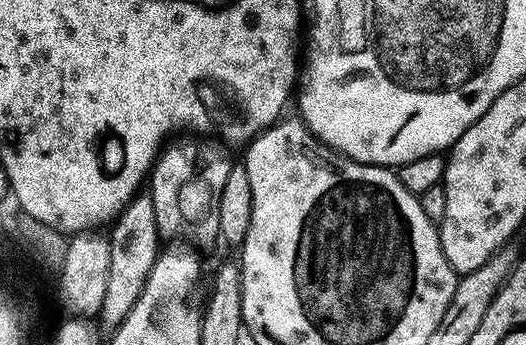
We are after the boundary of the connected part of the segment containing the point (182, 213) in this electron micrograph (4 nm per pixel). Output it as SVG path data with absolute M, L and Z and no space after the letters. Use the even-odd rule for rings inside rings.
M180 137L172 142L156 156L156 164L150 172L157 229L165 240L176 239L172 241L187 241L197 248L208 247L220 239L218 201L226 186L226 177L230 177L233 160L224 152L225 144L212 137Z

